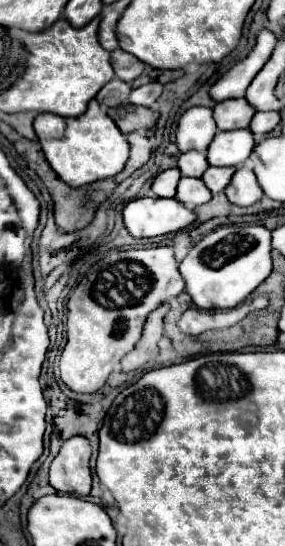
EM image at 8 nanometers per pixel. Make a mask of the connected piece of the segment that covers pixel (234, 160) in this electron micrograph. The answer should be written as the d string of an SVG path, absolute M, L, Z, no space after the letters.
M245 130L217 132L213 138L207 160L211 166L241 166L255 148L255 136Z

